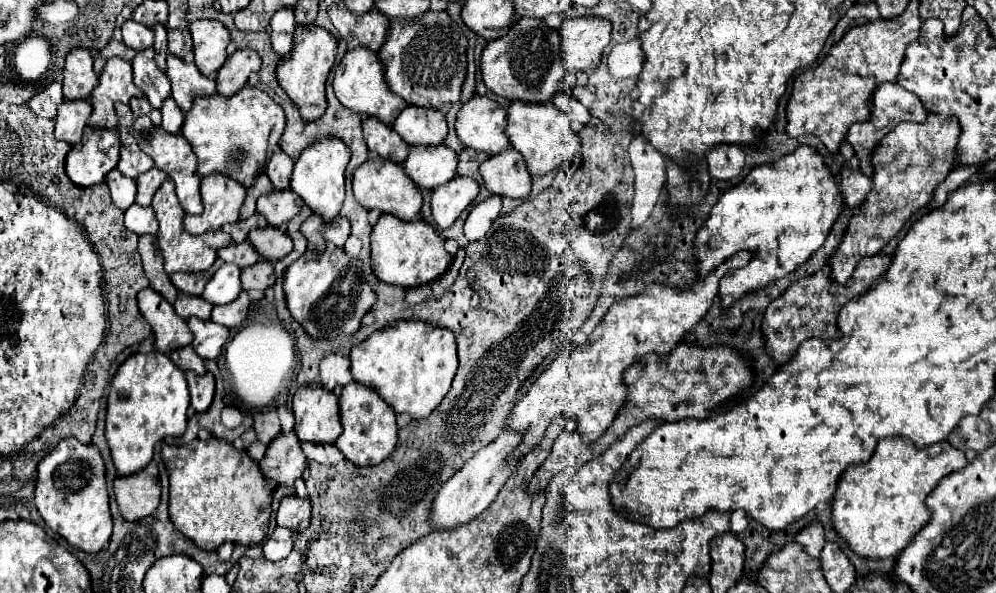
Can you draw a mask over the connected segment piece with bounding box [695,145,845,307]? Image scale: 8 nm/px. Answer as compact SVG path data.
M799 145L793 153L775 163L753 167L739 185L719 197L695 239L699 275L707 275L737 251L747 249L755 253L749 265L729 271L723 277L719 295L723 307L727 307L735 297L785 277L807 261L807 257L825 243L843 207L845 197L839 189L839 181L825 165L823 155L811 145Z

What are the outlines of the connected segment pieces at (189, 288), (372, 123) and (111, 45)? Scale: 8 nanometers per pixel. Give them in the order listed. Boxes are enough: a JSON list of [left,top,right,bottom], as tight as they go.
[[171,259,225,295],[363,117,409,163],[95,39,137,73]]

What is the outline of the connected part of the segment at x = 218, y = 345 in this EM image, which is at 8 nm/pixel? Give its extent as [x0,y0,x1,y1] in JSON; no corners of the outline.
[189,317,229,359]

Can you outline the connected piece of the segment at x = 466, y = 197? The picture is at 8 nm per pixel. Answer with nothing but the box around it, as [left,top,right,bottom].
[431,175,479,229]

